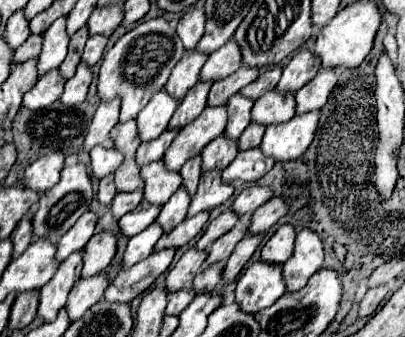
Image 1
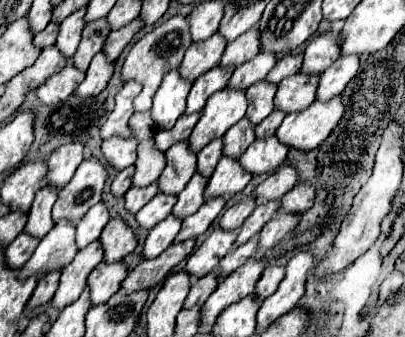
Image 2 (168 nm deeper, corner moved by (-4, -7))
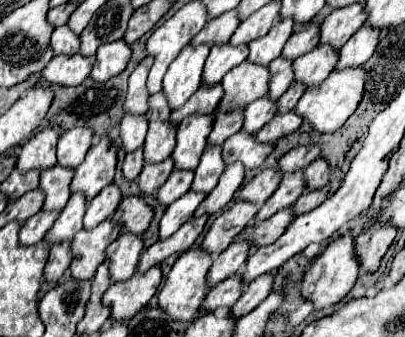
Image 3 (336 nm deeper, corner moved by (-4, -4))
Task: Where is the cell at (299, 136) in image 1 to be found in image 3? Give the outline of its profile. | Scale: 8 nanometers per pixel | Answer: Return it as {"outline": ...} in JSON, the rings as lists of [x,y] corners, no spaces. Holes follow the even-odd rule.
{"outline":[[[358,65],[356,69],[338,69],[332,71],[328,75],[328,79],[324,79],[320,85],[316,85],[316,89],[306,89],[306,93],[302,95],[302,99],[296,105],[296,113],[300,113],[304,119],[308,119],[314,129],[318,129],[320,133],[332,133],[336,129],[340,129],[346,119],[356,111],[358,103],[364,97],[364,83],[366,83],[366,67]]]}

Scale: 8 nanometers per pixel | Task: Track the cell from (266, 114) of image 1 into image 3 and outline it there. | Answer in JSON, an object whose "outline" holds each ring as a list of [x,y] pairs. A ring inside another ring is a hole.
{"outline":[[[318,45],[312,49],[312,53],[304,53],[304,57],[294,61],[294,79],[306,87],[320,85],[320,81],[324,81],[334,71],[336,57],[338,49],[332,49],[332,45]]]}

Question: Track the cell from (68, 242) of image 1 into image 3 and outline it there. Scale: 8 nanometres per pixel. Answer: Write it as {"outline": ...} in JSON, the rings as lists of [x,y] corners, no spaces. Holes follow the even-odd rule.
{"outline":[[[114,183],[104,187],[104,191],[100,191],[88,203],[88,209],[86,209],[86,215],[84,215],[84,227],[92,229],[98,223],[102,223],[104,219],[108,219],[116,211],[120,199],[122,199],[122,193],[120,193],[120,189]]]}

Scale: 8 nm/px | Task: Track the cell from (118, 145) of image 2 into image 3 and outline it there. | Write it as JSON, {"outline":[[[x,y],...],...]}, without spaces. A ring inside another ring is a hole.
{"outline":[[[124,115],[122,123],[120,123],[120,137],[122,137],[124,149],[130,153],[130,151],[136,151],[138,147],[142,147],[146,131],[148,131],[146,115],[142,115],[142,117]]]}

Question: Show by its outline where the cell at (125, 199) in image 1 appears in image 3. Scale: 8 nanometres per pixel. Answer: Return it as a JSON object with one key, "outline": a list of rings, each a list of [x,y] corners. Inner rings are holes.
{"outline":[[[172,157],[164,159],[162,165],[144,165],[142,173],[140,173],[140,189],[142,193],[152,193],[158,187],[162,187],[168,179],[168,175],[172,173],[174,165],[172,165]]]}

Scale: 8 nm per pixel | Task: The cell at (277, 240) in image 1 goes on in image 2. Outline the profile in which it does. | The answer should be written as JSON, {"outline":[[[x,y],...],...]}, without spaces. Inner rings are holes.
{"outline":[[[270,264],[270,266],[262,272],[262,276],[260,276],[258,284],[256,284],[256,292],[254,292],[254,294],[258,296],[258,300],[264,300],[264,298],[268,298],[270,294],[274,294],[282,278],[284,278],[284,266],[280,266],[280,264]]]}

